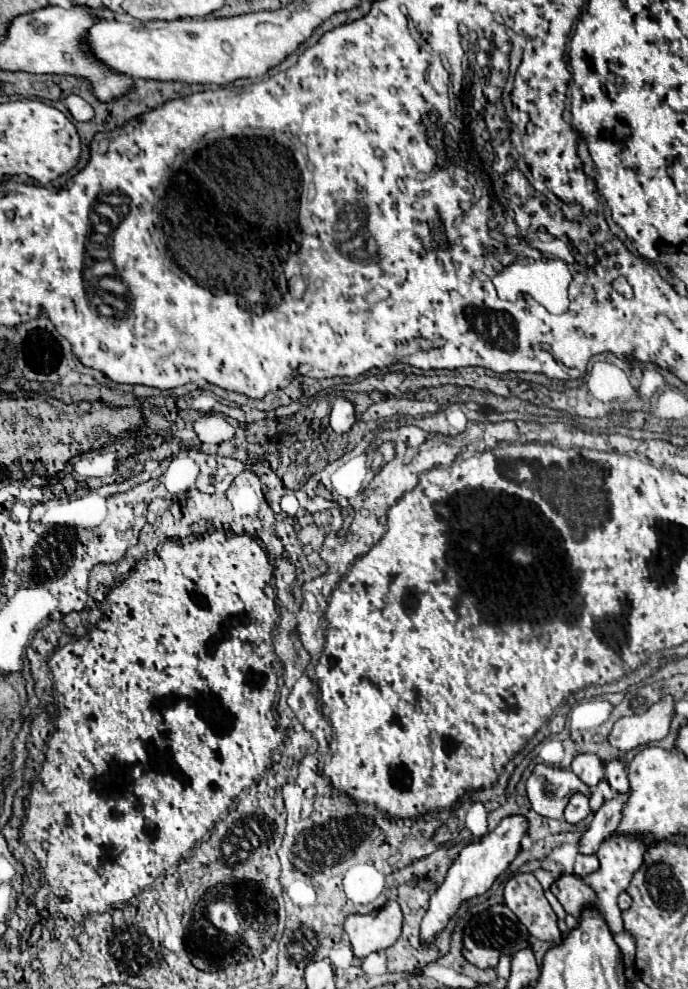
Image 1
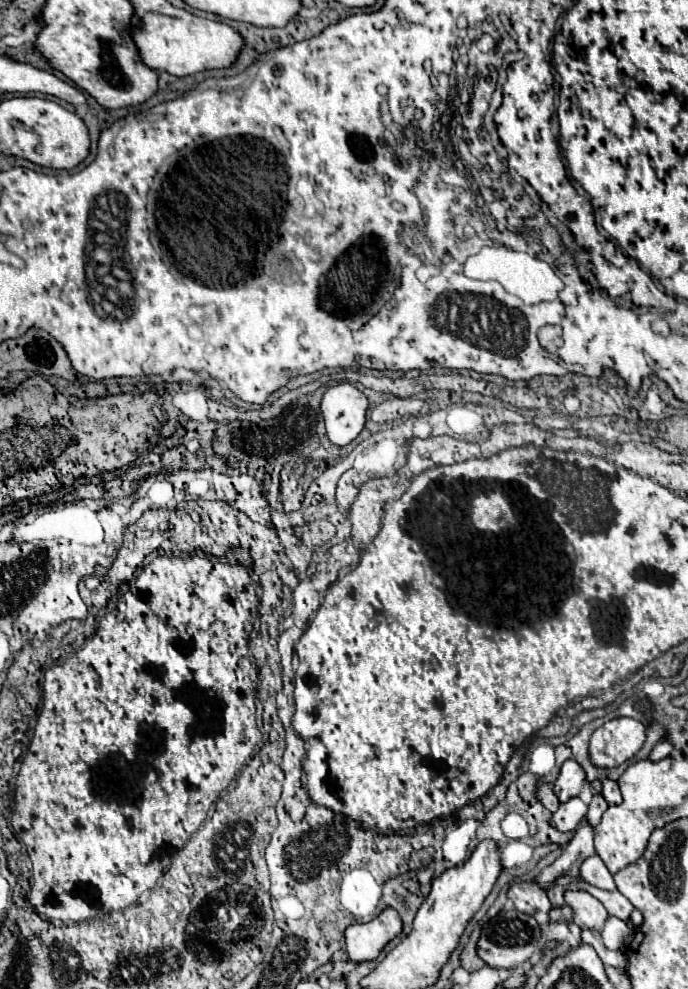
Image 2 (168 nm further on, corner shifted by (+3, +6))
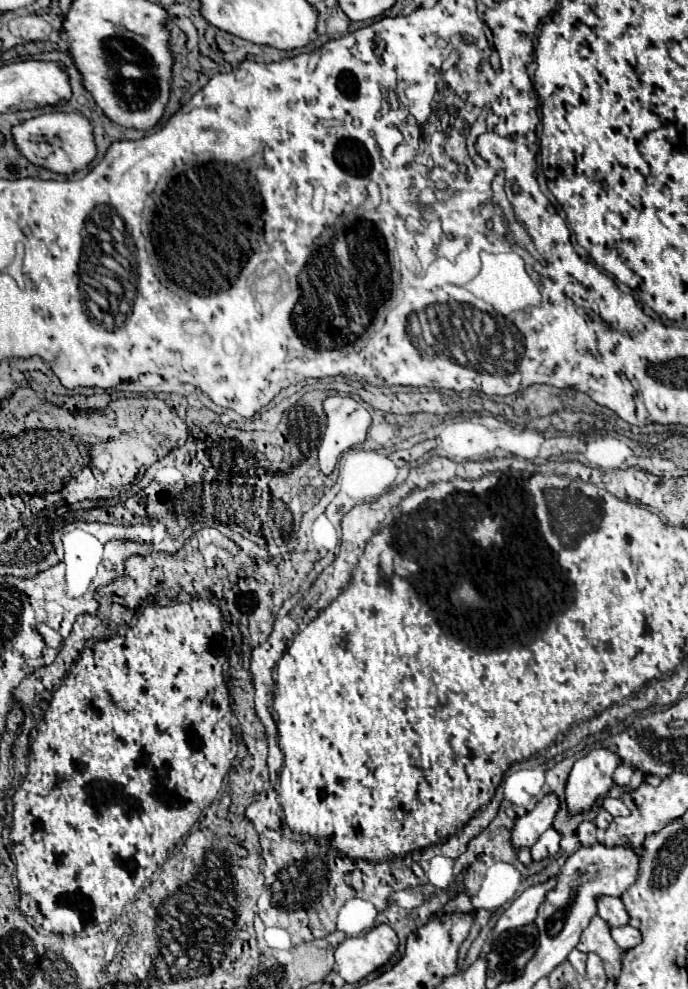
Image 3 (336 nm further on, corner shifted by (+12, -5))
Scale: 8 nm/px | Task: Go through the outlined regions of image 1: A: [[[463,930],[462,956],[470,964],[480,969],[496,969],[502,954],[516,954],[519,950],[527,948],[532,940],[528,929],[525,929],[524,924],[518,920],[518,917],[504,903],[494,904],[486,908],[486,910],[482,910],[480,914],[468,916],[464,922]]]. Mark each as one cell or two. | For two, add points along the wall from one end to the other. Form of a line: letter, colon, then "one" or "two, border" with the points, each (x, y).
A: one

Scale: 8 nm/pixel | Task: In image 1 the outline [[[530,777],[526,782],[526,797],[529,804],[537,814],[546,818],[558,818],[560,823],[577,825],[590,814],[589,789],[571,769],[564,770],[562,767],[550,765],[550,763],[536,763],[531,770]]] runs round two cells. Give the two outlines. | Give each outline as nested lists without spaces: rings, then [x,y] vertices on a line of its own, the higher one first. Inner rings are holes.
[[[537,762],[531,773],[525,786],[525,799],[540,816],[558,818],[562,823],[564,809],[575,792],[591,795],[591,789],[571,769]]]
[[[575,792],[564,809],[564,822],[577,825],[590,814],[589,795]]]

